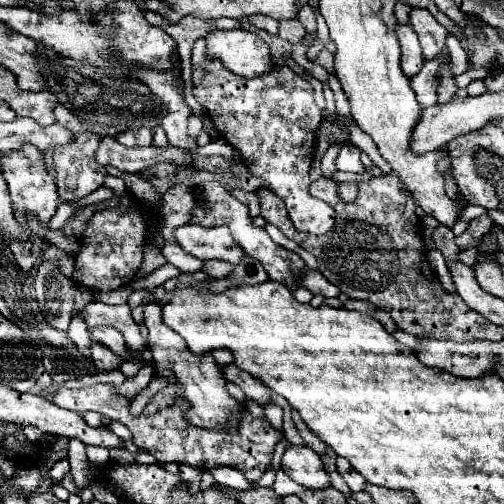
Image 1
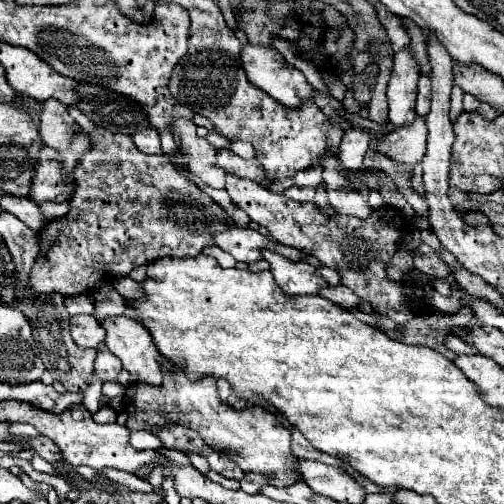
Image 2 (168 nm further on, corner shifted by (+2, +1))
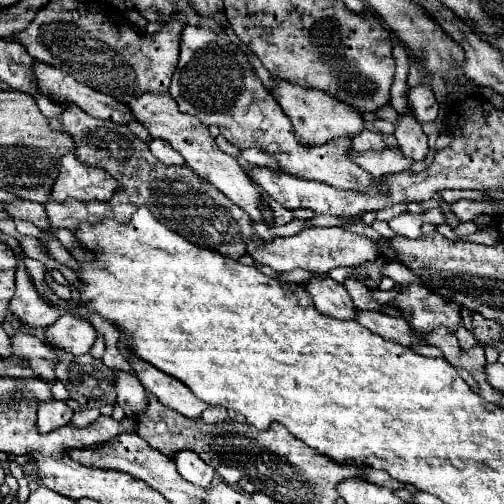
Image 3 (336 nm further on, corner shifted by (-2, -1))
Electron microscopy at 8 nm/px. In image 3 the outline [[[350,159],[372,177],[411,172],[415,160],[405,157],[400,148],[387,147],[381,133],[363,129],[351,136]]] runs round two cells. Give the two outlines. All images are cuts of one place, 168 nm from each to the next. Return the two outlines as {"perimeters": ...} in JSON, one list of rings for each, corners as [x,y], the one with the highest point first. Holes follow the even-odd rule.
{"perimeters":[[[[363,129],[362,132],[351,136],[351,147],[356,152],[365,152],[384,149],[387,146],[381,133],[372,133],[372,131]]],[[[384,147],[380,150],[356,152],[349,150],[350,159],[372,177],[380,179],[389,174],[411,172],[415,160],[405,157],[400,148]]]]}

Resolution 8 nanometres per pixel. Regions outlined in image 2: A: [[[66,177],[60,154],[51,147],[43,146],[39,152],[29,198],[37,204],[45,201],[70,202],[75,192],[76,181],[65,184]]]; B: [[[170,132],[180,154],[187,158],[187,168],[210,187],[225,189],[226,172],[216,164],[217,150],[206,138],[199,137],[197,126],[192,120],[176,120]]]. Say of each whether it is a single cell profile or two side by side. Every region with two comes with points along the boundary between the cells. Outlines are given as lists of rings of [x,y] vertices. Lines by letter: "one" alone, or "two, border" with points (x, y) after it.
A: one
B: one

